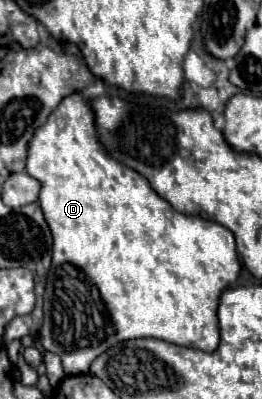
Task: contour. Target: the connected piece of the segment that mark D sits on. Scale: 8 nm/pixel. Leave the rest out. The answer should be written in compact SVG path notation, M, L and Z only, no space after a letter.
M81 94L67 96L55 112L47 118L47 122L35 130L31 142L29 142L29 154L27 154L27 172L41 182L41 194L39 204L43 208L45 220L53 232L53 264L49 270L47 286L45 286L45 320L43 320L43 346L49 352L55 352L61 358L63 370L67 376L73 374L87 374L91 362L101 356L107 348L115 346L117 342L133 340L133 338L159 338L177 346L189 346L199 348L203 352L213 352L219 346L219 326L217 326L217 306L221 294L235 286L241 276L241 264L235 250L235 238L233 232L225 226L209 220L201 220L197 216L185 216L181 212L171 210L171 204L165 202L157 192L149 186L149 182L135 170L123 166L121 162L109 158L95 136L95 124L93 124L93 112L87 104L87 100Z

